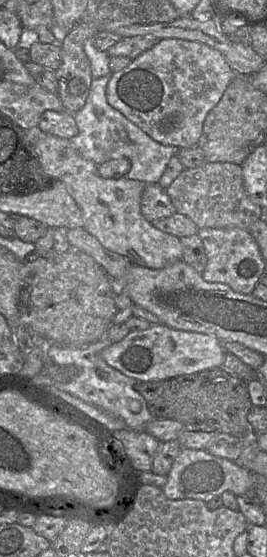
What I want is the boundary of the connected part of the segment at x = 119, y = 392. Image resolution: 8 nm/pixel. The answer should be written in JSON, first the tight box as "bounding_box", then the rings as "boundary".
{"bounding_box":[47,337,154,431],"boundary":[[[107,337],[86,347],[47,344],[47,356],[53,362],[61,366],[77,367],[77,375],[72,380],[67,383],[54,382],[54,387],[124,420],[132,430],[146,431],[146,425],[154,416],[148,409],[145,398],[134,389],[134,384],[140,380],[122,374],[101,357],[101,352],[111,344],[113,342]]]}

